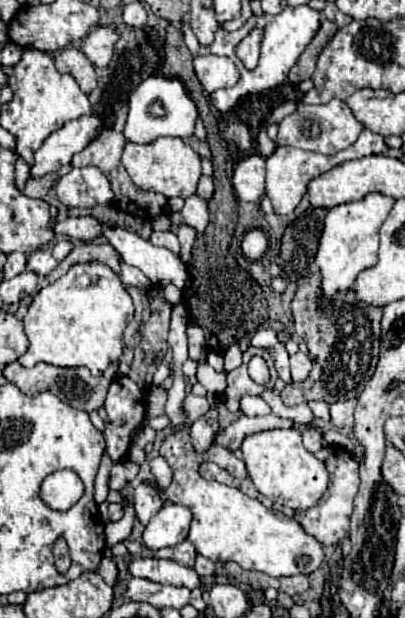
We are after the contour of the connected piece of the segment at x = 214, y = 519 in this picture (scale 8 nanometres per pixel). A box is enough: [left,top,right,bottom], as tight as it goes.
[154,428,324,576]

